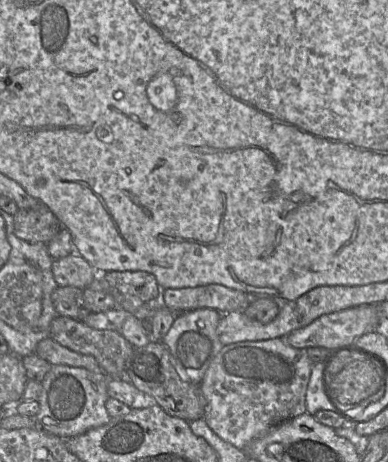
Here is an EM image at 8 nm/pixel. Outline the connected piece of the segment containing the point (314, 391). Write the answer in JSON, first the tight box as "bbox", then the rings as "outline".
{"bbox":[306,362,351,419],"outline":[[[326,362],[313,363],[306,391],[306,413],[315,415],[320,410],[329,410],[339,413],[346,419],[351,419],[350,415],[336,408],[329,399],[324,384],[325,367]]]}

